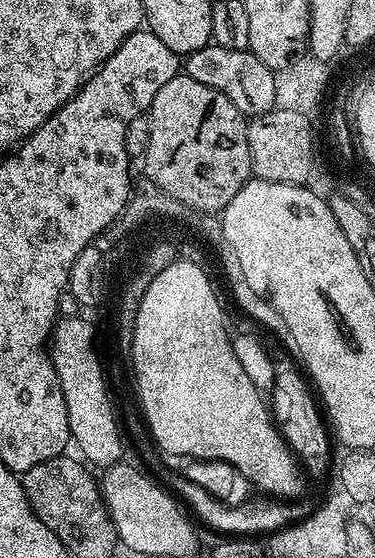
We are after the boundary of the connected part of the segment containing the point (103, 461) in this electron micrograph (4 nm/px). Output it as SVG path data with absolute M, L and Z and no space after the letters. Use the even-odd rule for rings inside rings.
M59 318L55 322L48 350L56 369L64 405L68 409L68 425L73 446L78 446L77 454L87 464L95 463L98 469L105 469L113 467L123 458L124 435L120 430L119 416L116 414L116 403L114 407L113 401L110 400L110 391L106 388L102 359L98 356L97 345L94 344L94 327L82 318Z

